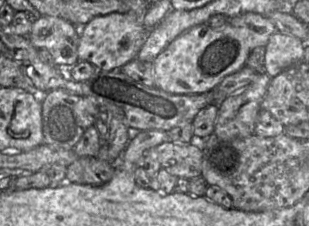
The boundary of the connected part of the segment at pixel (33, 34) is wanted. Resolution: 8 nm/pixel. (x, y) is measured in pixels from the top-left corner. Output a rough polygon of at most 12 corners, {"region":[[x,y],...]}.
{"region":[[36,19],[27,39],[59,70],[79,62],[84,25]]}

